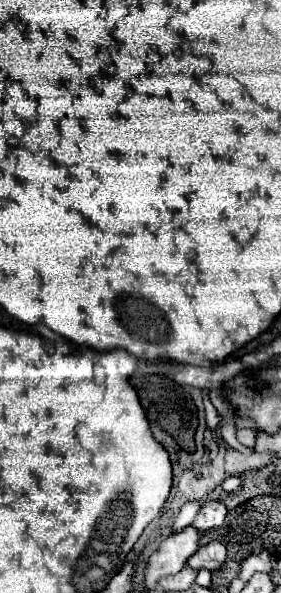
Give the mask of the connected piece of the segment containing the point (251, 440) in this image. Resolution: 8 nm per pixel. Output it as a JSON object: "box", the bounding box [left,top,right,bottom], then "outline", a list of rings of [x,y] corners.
{"box":[236,429,257,448],"outline":[[[239,429],[236,433],[237,440],[244,446],[254,448],[257,429]]]}

